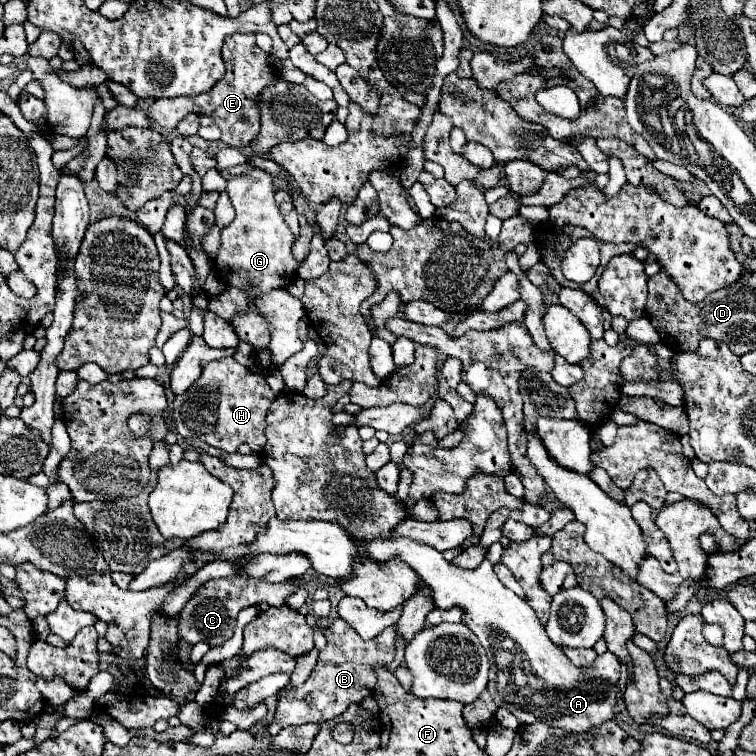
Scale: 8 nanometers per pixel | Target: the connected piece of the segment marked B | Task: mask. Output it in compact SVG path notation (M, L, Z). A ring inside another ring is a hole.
M336 619L326 631L326 647L320 651L320 659L312 671L312 675L308 677L308 681L282 695L278 699L278 709L276 709L276 717L272 721L272 735L276 735L282 727L288 725L304 725L304 723L318 723L318 721L330 721L336 719L338 715L342 715L342 711L348 709L350 703L360 703L364 697L368 697L376 685L376 673L374 673L374 665L388 665L394 659L396 653L396 629L384 629L378 637L364 641L344 619ZM312 693L314 701L312 705L304 703L304 697Z

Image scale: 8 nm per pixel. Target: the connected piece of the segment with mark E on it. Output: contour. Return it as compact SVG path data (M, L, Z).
M238 33L238 35L226 37L226 41L222 45L222 59L226 63L226 75L210 91L206 91L202 95L174 97L174 99L168 99L168 97L154 99L148 105L150 121L158 123L162 129L174 129L186 113L208 115L220 127L220 131L222 131L220 141L222 143L226 143L228 147L238 147L238 149L248 147L250 141L258 135L258 129L260 129L256 97L266 85L272 85L278 79L274 73L270 73L268 53L264 53L262 49L256 47L254 37L256 37L254 33L244 33L244 35Z

